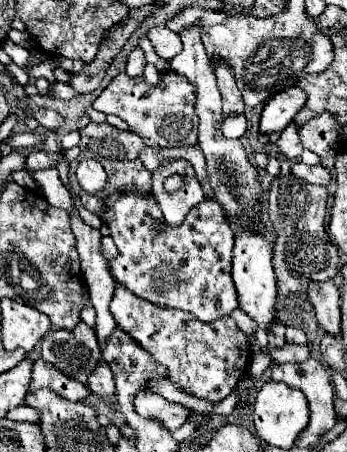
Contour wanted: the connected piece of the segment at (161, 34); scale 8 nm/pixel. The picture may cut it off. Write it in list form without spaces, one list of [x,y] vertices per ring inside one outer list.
[[[157,26],[157,28],[151,28],[147,38],[151,40],[151,44],[155,46],[155,52],[165,58],[165,60],[171,60],[177,52],[181,52],[181,38],[179,34],[171,32],[169,28],[165,26]]]

